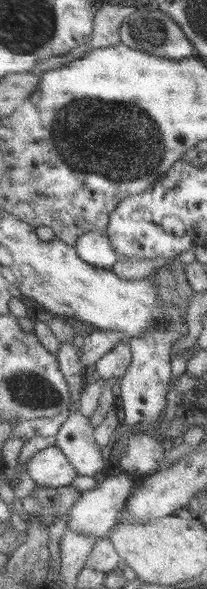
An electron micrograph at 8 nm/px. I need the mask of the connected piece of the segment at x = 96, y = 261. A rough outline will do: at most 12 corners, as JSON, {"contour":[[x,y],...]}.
{"contour":[[91,231],[75,246],[84,261],[111,269],[119,260],[106,231]]}

